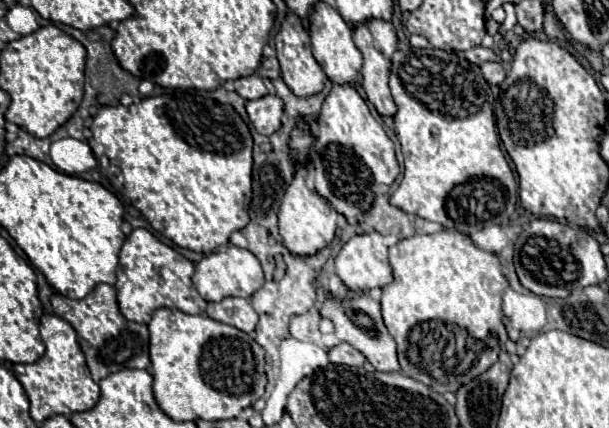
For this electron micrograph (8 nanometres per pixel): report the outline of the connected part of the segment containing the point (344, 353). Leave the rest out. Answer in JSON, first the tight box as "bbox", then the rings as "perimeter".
{"bbox":[329,343,365,367],"perimeter":[[[339,343],[333,349],[329,349],[329,361],[349,367],[361,367],[365,363],[365,357],[359,351],[355,351],[349,343]]]}

